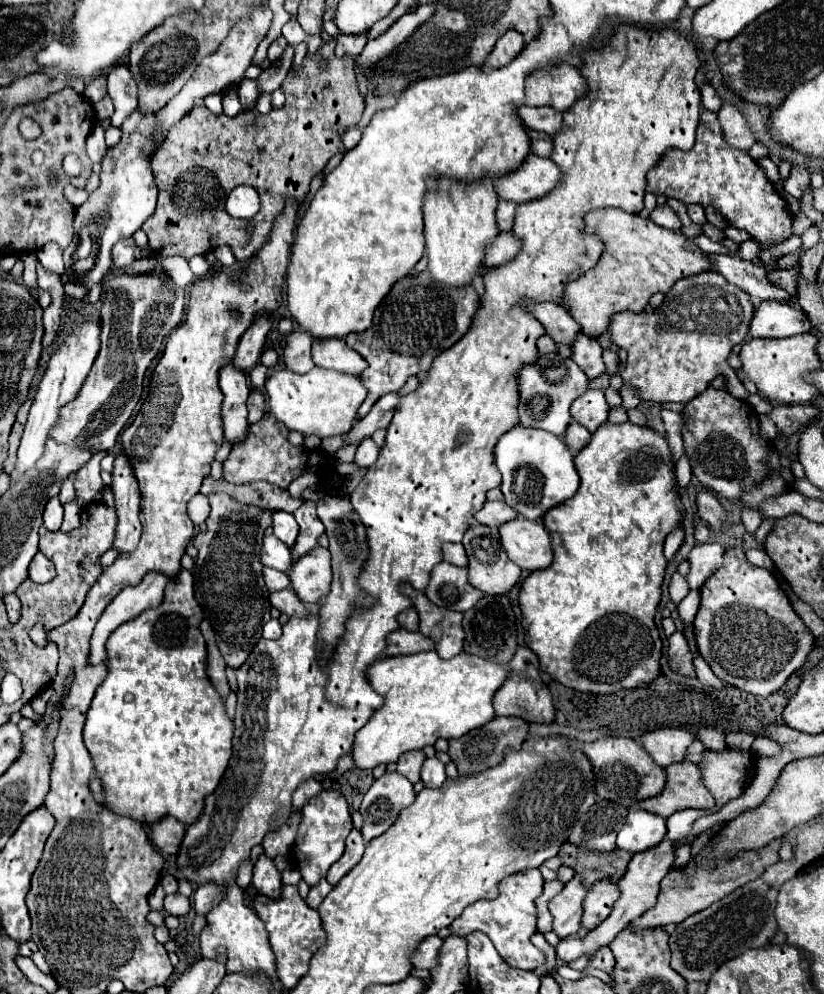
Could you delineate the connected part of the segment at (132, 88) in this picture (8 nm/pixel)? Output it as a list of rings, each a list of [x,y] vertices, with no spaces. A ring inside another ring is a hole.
[[[117,65],[107,75],[107,91],[115,105],[115,115],[111,125],[121,127],[121,123],[137,109],[137,85],[125,65]]]

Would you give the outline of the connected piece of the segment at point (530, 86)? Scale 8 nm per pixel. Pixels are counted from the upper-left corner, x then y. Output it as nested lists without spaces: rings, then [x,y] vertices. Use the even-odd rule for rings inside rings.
[[[559,65],[559,69],[547,73],[533,73],[527,77],[525,85],[527,105],[541,107],[549,105],[559,111],[567,111],[575,101],[589,93],[587,79],[581,75],[579,67]]]

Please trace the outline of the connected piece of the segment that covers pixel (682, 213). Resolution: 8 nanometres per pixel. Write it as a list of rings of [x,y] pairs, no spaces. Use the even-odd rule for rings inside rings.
[[[669,198],[667,203],[676,212],[683,226],[688,226],[692,223],[687,213],[686,204],[673,198]]]

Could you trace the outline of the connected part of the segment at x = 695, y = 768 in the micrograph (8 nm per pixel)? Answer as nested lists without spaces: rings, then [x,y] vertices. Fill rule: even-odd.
[[[681,761],[669,765],[667,769],[667,785],[659,797],[651,797],[649,801],[639,803],[641,809],[657,813],[661,817],[669,817],[681,809],[713,809],[715,799],[709,789],[703,785],[699,765],[691,761]],[[675,809],[675,811],[667,811]]]

